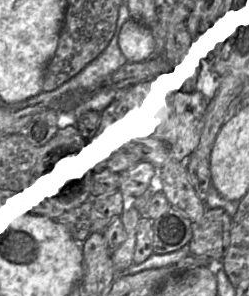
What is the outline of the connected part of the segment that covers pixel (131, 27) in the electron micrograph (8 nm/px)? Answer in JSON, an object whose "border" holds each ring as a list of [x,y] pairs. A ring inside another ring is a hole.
{"border":[[[132,19],[123,24],[118,45],[128,64],[145,62],[156,55],[155,39],[151,31]]]}

